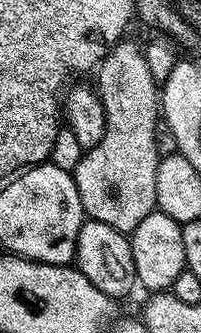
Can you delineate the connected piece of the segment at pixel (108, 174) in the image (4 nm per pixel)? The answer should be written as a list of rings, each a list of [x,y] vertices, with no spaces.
[[[119,41],[109,48],[110,51],[106,55],[106,60],[98,67],[98,83],[96,82],[96,90],[98,96],[102,98],[102,108],[106,114],[106,124],[104,125],[104,137],[100,137],[100,141],[96,146],[89,148],[83,154],[82,159],[73,169],[74,184],[80,193],[80,201],[82,202],[82,210],[87,216],[96,221],[100,221],[104,225],[112,225],[112,229],[129,233],[136,229],[136,225],[140,225],[140,221],[144,221],[144,217],[148,217],[157,208],[156,201],[156,169],[158,168],[158,160],[160,158],[156,149],[156,121],[160,118],[160,84],[152,77],[152,73],[148,70],[148,61],[141,46],[137,47],[134,43],[126,43],[127,41]]]

